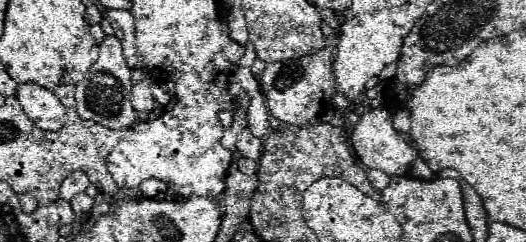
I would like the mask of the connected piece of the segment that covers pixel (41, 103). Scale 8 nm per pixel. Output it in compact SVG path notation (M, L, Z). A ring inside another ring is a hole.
M20 84L16 94L20 108L42 130L60 130L64 126L66 110L56 94L38 84Z

